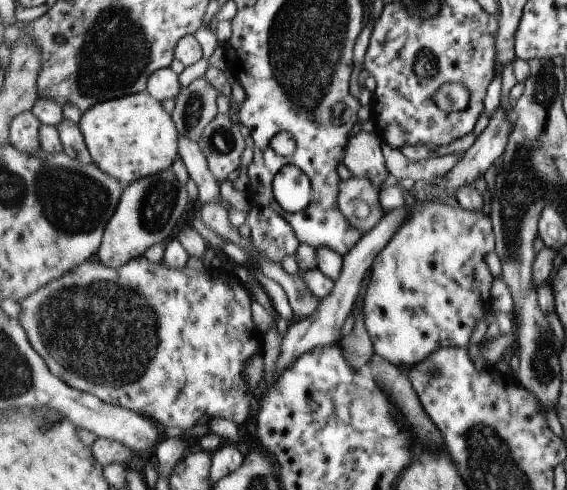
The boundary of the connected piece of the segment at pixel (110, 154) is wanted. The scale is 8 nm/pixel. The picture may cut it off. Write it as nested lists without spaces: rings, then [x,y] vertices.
[[[148,91],[137,94],[131,93],[122,98],[109,101],[101,101],[88,110],[83,109],[79,126],[82,128],[86,145],[88,145],[95,164],[99,165],[100,169],[103,169],[108,175],[120,181],[124,189],[132,185],[134,181],[170,169],[175,164],[175,161],[180,159],[178,141],[180,132],[176,127],[175,118]]]

